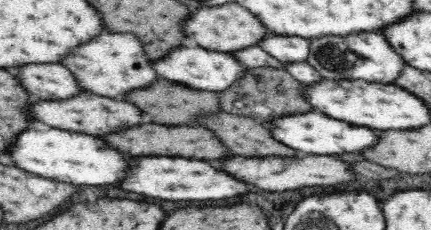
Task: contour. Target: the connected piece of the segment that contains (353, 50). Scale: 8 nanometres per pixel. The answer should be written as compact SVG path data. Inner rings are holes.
M371 31L359 33L347 37L319 37L311 40L311 55L307 57L307 63L321 72L327 79L363 80L369 83L395 83L408 63L401 54L395 51L394 46L387 41L385 33Z

